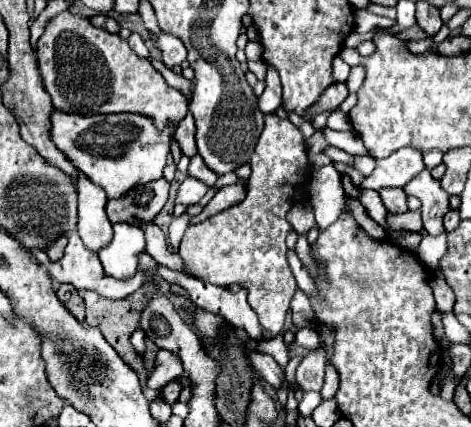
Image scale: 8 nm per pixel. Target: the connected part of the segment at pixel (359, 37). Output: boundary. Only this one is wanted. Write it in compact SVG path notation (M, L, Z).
M375 29L371 30L366 34L358 34L355 31L352 31L344 41L344 45L347 48L356 48L358 44L365 40L371 40L374 36Z

